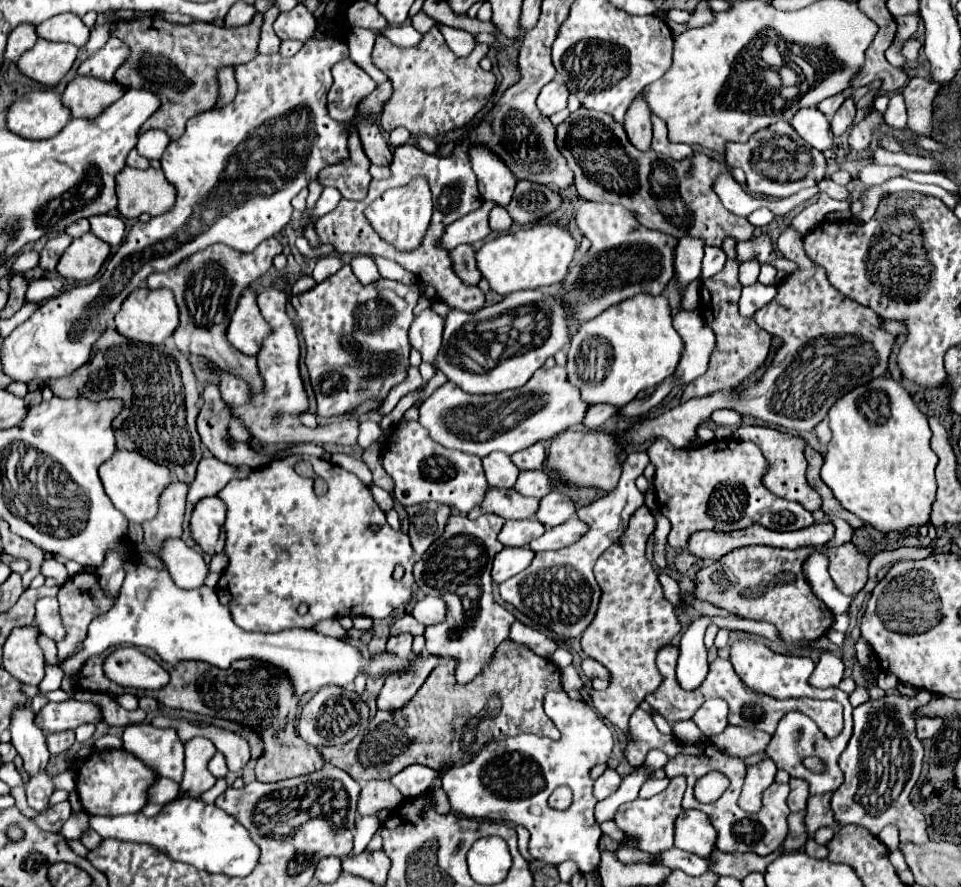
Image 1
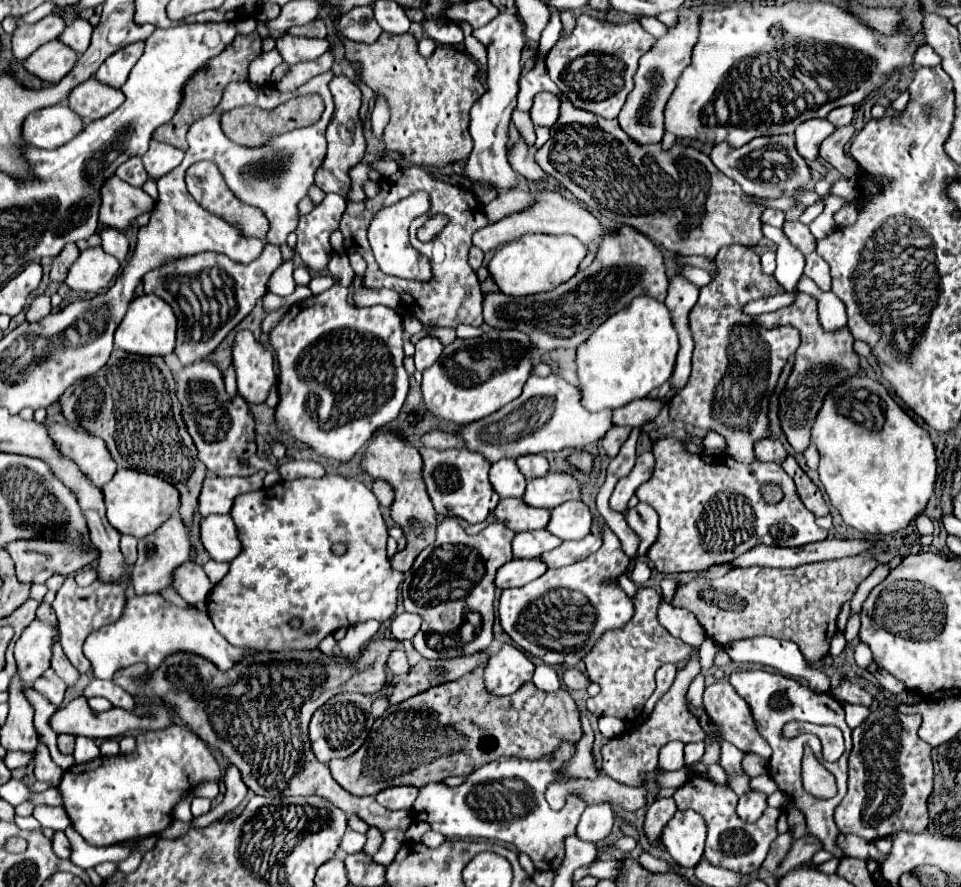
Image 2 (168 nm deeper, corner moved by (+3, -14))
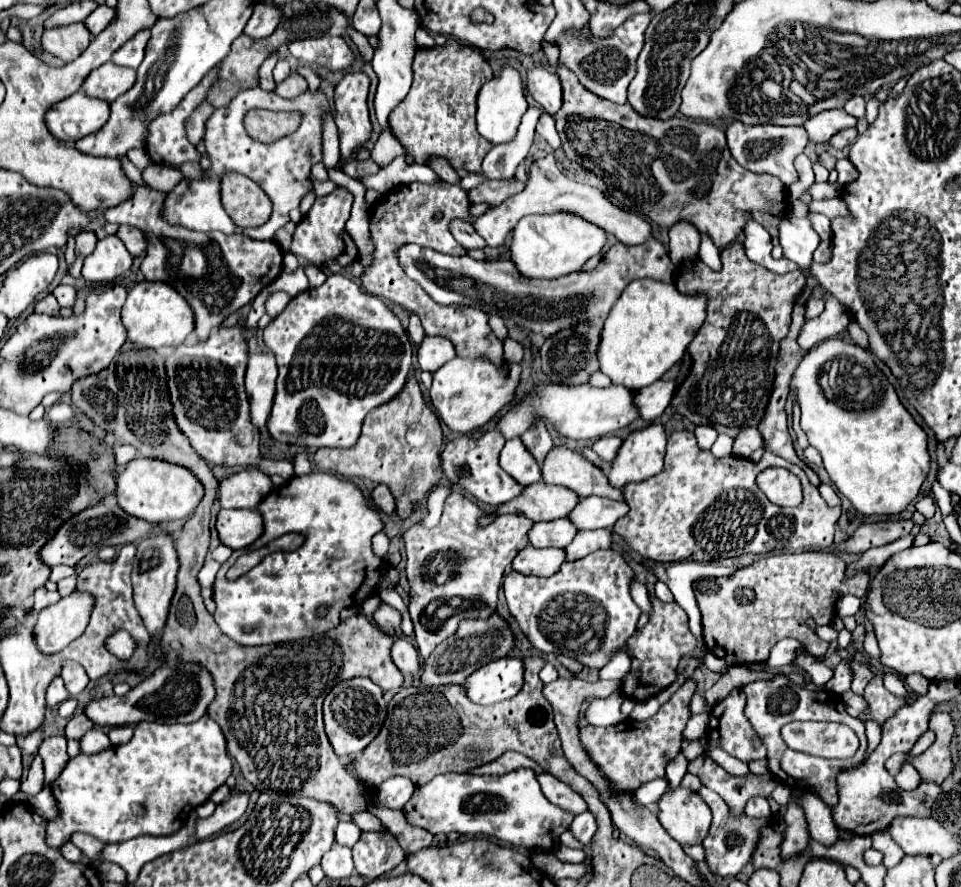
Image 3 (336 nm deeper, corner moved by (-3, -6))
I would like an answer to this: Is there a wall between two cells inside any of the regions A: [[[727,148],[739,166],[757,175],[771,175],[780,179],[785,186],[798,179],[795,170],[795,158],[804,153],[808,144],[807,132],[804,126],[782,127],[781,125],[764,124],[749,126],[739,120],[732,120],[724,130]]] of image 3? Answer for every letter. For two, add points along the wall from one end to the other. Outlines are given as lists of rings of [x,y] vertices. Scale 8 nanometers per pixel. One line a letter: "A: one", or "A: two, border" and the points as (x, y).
A: one

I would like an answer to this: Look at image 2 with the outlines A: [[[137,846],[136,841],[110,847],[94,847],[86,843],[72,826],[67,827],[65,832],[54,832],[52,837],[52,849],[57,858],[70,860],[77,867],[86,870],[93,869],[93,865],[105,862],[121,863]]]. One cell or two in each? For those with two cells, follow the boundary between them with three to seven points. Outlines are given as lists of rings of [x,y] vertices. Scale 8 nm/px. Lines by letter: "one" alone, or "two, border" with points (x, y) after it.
A: two, border (65, 832), (64, 835), (71, 847), (70, 859)

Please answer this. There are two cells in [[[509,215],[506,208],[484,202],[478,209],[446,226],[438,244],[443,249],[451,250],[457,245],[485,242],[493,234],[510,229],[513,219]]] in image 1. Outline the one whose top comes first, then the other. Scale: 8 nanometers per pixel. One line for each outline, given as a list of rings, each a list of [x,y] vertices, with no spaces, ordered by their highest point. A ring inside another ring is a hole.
[[[484,202],[478,209],[446,226],[438,244],[443,249],[451,250],[455,249],[457,245],[485,242],[490,239],[493,235],[491,227],[488,225],[488,214],[491,209],[493,209],[493,204]]]
[[[493,206],[489,215],[489,227],[493,234],[507,232],[513,224],[513,219],[509,216],[506,208]]]

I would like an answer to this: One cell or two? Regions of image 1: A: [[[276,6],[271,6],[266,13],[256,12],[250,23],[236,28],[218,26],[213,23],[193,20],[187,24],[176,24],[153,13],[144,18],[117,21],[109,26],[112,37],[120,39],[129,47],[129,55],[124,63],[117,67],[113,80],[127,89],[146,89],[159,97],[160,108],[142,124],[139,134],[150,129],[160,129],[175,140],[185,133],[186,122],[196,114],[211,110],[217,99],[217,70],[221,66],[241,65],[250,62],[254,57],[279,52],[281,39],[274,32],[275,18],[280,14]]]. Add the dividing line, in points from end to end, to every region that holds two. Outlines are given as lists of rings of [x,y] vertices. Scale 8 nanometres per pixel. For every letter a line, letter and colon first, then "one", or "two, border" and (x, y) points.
A: two, border (263, 13), (257, 45), (259, 53)

